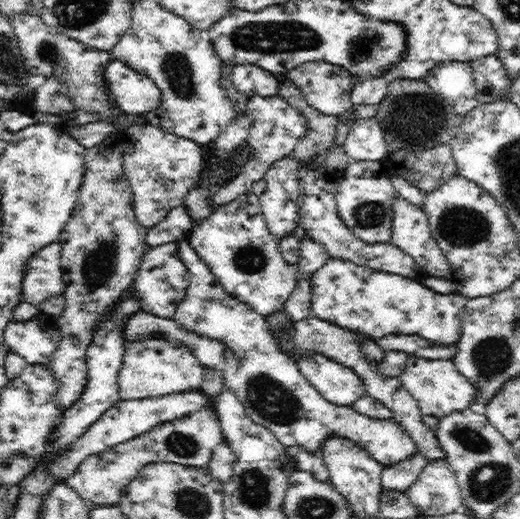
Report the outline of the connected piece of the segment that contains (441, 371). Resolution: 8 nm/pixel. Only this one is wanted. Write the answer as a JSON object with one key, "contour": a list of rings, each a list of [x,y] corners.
{"contour":[[[409,355],[404,372],[399,376],[402,386],[418,403],[424,424],[430,431],[436,432],[440,418],[453,411],[468,410],[476,400],[476,387],[465,376],[460,374],[453,360],[426,360]]]}

